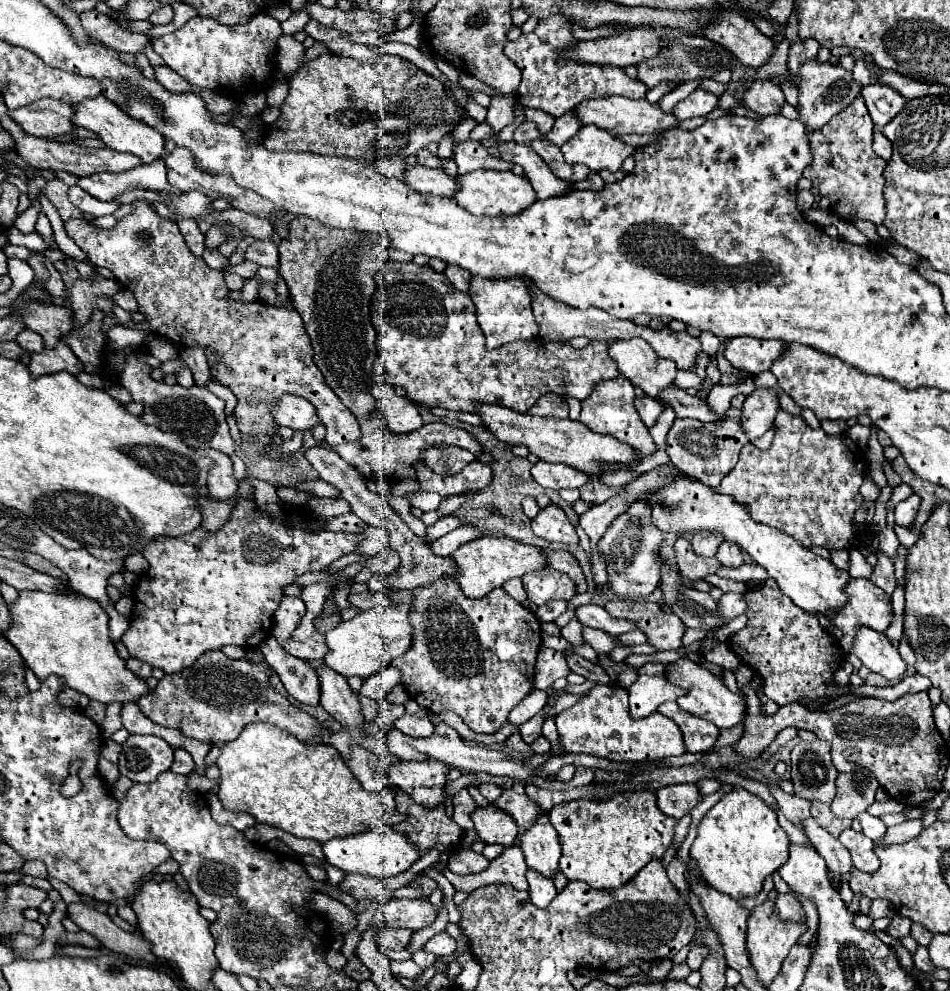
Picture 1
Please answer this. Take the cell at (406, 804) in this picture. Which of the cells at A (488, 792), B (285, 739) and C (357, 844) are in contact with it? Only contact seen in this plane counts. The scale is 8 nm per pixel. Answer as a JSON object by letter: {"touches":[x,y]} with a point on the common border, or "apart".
{"A":"apart","B":{"touches":[398,808]},"C":{"touches":[407,839]}}

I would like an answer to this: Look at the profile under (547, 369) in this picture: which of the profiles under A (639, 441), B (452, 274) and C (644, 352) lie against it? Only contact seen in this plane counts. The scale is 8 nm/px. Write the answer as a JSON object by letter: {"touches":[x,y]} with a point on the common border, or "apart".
{"A":{"touches":[598,381]},"B":{"touches":[454,286]},"C":{"touches":[611,358]}}

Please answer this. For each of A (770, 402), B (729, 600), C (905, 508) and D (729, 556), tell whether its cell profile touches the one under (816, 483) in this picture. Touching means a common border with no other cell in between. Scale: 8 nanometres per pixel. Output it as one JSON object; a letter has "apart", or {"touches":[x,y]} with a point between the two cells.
{"A":{"touches":[775,416]},"B":"apart","C":"apart","D":"apart"}

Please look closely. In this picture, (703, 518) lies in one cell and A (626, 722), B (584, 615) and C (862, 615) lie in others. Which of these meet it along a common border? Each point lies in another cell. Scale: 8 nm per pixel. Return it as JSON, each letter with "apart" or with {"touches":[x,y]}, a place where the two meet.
{"A":"apart","B":"apart","C":{"touches":[844,603]}}

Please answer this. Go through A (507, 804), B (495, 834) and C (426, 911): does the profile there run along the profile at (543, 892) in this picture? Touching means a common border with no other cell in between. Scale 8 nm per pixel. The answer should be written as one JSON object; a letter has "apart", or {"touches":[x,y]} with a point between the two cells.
{"A":"apart","B":"apart","C":"apart"}

